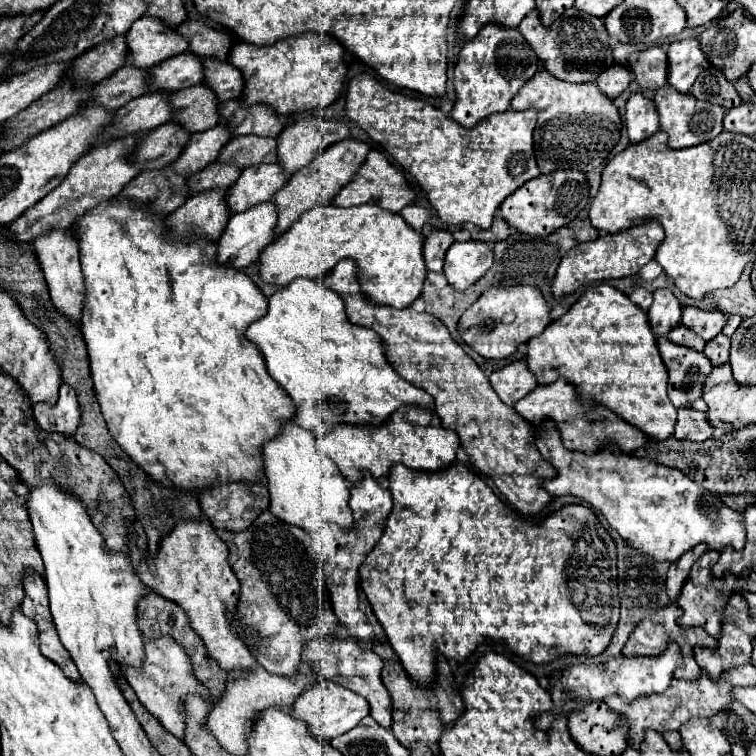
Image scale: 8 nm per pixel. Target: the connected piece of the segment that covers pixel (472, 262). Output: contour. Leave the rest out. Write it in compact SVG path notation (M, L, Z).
M454 242L446 254L444 276L456 290L466 290L478 282L494 262L490 244L486 242Z

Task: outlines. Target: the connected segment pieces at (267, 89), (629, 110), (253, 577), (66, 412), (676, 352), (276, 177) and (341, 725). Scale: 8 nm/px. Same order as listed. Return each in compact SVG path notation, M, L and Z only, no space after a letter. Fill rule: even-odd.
M306 32L302 36L286 38L262 48L236 42L230 50L228 62L242 72L244 90L240 100L244 106L266 104L276 114L288 116L294 112L326 108L340 96L347 73L347 66L342 58L344 48L332 36Z
M632 94L626 102L626 130L632 144L650 138L658 132L658 112L654 110L654 102L646 100L642 94Z
M268 510L262 512L246 532L216 530L216 536L226 542L230 566L242 586L236 618L242 618L242 624L262 634L258 648L254 648L258 664L272 674L296 674L302 662L304 642L338 628L338 618L334 618L334 610L330 610L322 566L318 566L318 558L314 558L310 548L310 536L282 522Z
M62 384L56 406L34 404L34 420L46 432L58 432L64 434L66 438L72 438L80 424L80 410L74 390Z
M658 338L660 356L668 368L668 396L676 408L690 406L702 396L702 382L710 374L710 360L702 352L674 346L668 338Z
M278 164L250 166L242 170L240 178L226 190L226 208L234 214L244 212L256 204L272 200L272 196L288 182L290 176Z
M324 678L312 690L306 690L302 696L296 698L290 714L294 718L306 722L310 734L314 734L316 738L320 738L324 742L330 742L332 738L352 730L368 714L368 702L366 702L366 698L354 694L352 690Z

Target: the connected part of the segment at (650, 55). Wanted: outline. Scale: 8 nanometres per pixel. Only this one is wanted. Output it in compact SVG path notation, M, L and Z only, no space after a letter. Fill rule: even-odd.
M652 46L648 50L634 52L626 58L626 68L632 72L632 78L636 84L640 84L642 88L658 90L666 84L666 50L662 46Z

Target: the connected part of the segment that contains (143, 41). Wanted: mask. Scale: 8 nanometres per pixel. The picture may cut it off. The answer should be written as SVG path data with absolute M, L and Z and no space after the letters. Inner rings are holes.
M142 16L126 34L126 64L134 68L152 68L172 56L188 50L186 38L166 28L160 20Z

